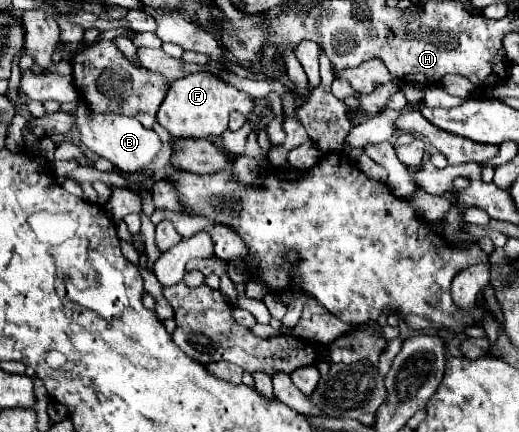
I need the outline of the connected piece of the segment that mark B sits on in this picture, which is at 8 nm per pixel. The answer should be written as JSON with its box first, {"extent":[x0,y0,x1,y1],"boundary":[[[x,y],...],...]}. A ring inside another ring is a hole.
{"extent":[75,104,161,172],"boundary":[[[79,104],[75,108],[75,116],[77,116],[77,128],[81,132],[81,142],[97,156],[111,160],[123,172],[137,172],[145,168],[147,164],[151,164],[151,160],[155,160],[155,156],[161,150],[161,140],[157,132],[145,128],[135,118],[119,116],[119,114],[97,114],[91,112],[85,104]]]}

